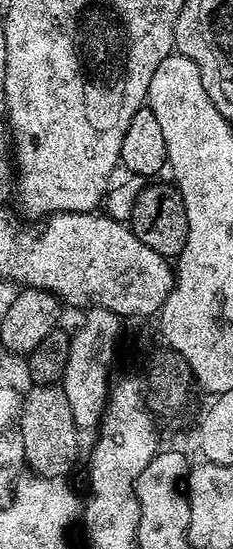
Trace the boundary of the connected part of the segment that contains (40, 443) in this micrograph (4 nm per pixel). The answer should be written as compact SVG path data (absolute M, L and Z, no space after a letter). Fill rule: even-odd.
M35 385L32 391L22 396L22 407L17 418L17 430L25 445L26 466L36 475L42 475L44 479L62 480L75 467L79 459L79 434L77 425L73 421L73 409L69 409L69 397L65 397L62 386L59 385Z

